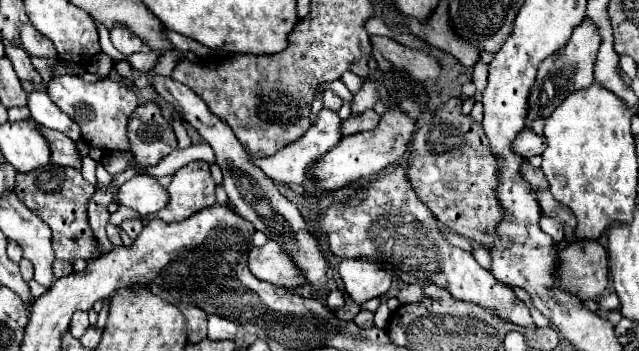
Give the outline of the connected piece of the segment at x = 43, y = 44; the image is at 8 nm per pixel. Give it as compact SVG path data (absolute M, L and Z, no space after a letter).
M20 24L20 38L22 38L22 48L30 56L58 58L58 52L56 52L54 44L46 36L42 36L32 24Z

